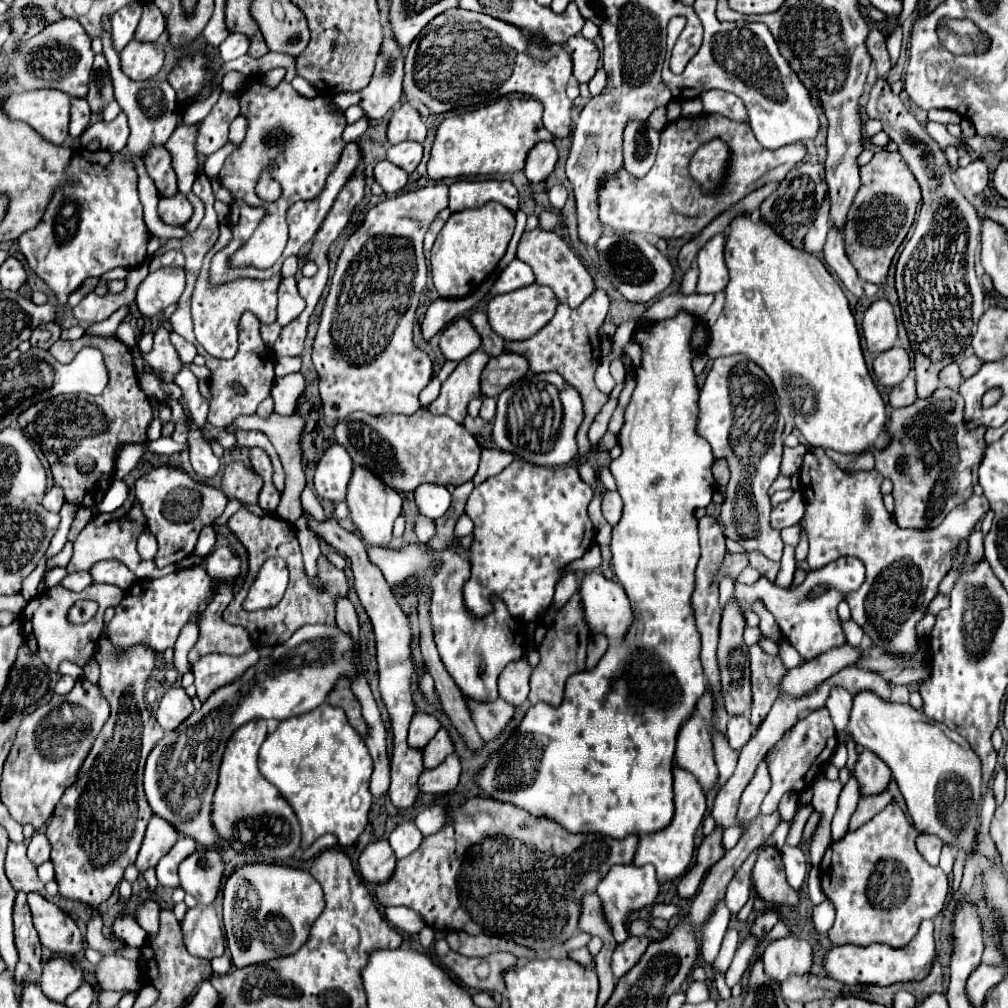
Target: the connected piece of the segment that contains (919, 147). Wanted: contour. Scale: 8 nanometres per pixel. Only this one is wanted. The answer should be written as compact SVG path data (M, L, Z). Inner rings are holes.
M877 78L865 106L869 118L883 124L883 132L899 146L899 154L917 178L923 206L905 250L899 256L895 282L901 304L901 318L909 334L917 372L917 396L927 398L935 392L941 368L971 346L977 322L983 314L983 288L975 276L975 248L979 244L981 220L975 206L959 192L953 182L951 166L941 146L925 132L915 116L891 92L885 78Z

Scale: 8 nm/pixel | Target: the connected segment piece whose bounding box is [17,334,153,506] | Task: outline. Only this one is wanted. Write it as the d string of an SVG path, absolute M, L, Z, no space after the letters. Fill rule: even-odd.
M85 334L83 338L79 338L75 342L57 340L49 348L49 352L59 362L71 362L75 358L75 354L85 346L95 346L105 356L105 364L109 370L109 386L103 390L103 394L99 394L99 396L79 394L77 404L73 404L73 400L69 400L67 396L59 396L59 398L53 398L59 402L55 410L51 410L53 400L39 402L39 404L33 404L31 408L27 408L17 418L19 426L39 444L45 458L49 462L55 462L51 466L55 486L63 488L65 500L75 506L85 506L85 496L95 494L97 484L101 482L101 476L103 476L103 480L105 478L109 480L109 482L105 482L105 492L107 492L111 478L115 474L117 448L123 442L147 440L147 428L153 420L153 408L147 402L147 396L139 388L139 382L137 382L137 372L133 368L133 352L119 338L115 338L115 336L101 338L101 336ZM81 458L93 460L91 470L83 472L79 468Z

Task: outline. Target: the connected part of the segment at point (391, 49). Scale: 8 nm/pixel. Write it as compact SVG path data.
M389 4L387 6L381 6L381 18L383 18L383 34L385 34L385 38L383 38L383 46L381 46L381 50L379 50L379 56L377 56L377 66L375 66L375 72L373 72L373 78L371 78L371 82L369 82L369 86L365 86L363 90L359 90L359 92L349 92L349 94L337 94L335 98L333 98L333 102L341 108L341 110L347 110L349 106L353 106L353 104L357 104L357 106L361 106L365 112L367 112L367 116L371 118L371 120L381 120L397 102L399 102L399 98L401 98L401 82L403 82L403 56L401 56L401 50L399 50L399 46L395 44L395 40L391 40L391 30L387 28L387 8L389 8Z

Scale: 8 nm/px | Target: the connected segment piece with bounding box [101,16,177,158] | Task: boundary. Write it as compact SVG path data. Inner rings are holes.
M103 16L103 32L101 32L101 42L103 42L103 56L107 58L111 80L113 80L113 90L115 90L115 100L119 102L121 110L129 118L129 140L127 148L137 154L139 158L147 152L151 144L165 144L167 138L173 134L177 126L177 102L175 102L175 90L167 82L159 80L145 80L145 82L135 82L129 76L123 74L121 64L119 64L119 52L113 48L113 38L111 38L111 16Z

